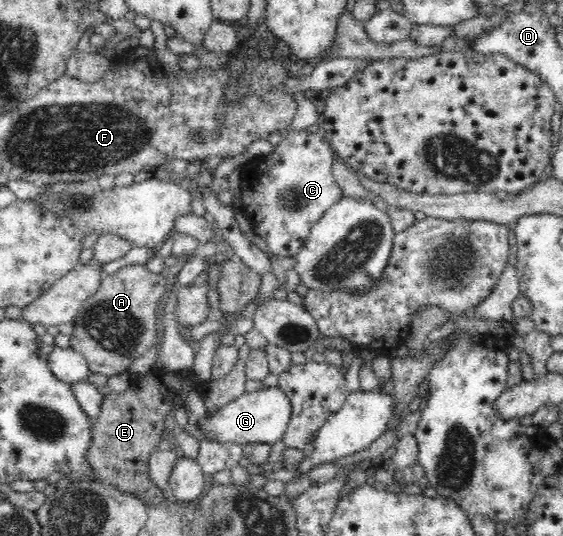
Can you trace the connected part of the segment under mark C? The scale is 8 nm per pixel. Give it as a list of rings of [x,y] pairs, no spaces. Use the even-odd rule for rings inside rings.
[[[290,130],[270,154],[245,163],[240,172],[245,226],[266,241],[267,253],[296,257],[315,223],[344,196],[332,175],[334,151],[323,131]]]

